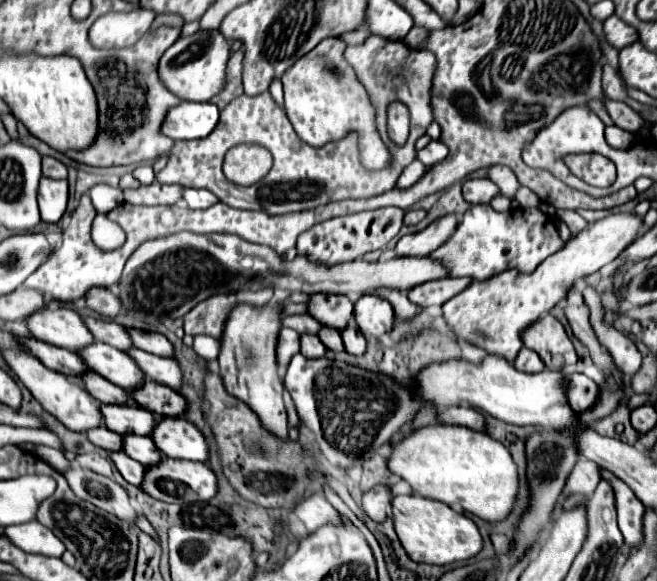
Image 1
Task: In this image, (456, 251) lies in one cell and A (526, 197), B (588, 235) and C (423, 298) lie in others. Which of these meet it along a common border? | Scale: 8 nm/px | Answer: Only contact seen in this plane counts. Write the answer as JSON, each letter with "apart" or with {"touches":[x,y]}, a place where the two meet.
{"A":{"touches":[530,207]},"B":{"touches":[518,270]},"C":{"touches":[462,276]}}

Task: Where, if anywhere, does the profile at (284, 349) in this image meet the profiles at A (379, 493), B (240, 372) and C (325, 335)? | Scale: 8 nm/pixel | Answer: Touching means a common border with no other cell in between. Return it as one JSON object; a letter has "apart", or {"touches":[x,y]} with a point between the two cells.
{"A":"apart","B":{"touches":[275,352]},"C":"apart"}

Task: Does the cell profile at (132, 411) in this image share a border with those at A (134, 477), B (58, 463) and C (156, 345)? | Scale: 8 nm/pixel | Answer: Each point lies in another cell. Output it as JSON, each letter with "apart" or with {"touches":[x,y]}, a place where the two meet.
{"A":"apart","B":"apart","C":"apart"}

